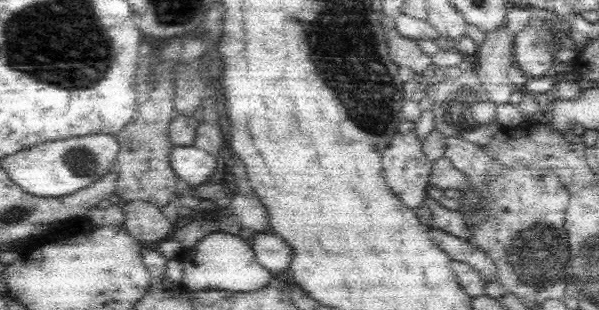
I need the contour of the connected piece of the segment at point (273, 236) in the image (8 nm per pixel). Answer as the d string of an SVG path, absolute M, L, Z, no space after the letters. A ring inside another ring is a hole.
M271 231L258 233L251 240L250 246L253 248L259 265L275 276L286 277L290 269L292 251L282 237Z

